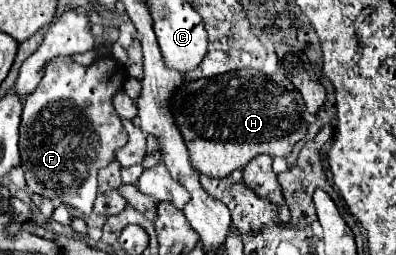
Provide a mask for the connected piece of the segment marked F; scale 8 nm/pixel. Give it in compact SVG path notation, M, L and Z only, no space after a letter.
M110 56L98 58L92 66L80 66L72 58L54 58L30 98L24 100L20 124L20 158L26 172L26 184L34 194L64 202L82 214L92 212L96 198L96 174L114 160L114 150L126 144L126 132L112 106L112 96L122 88L126 70Z

